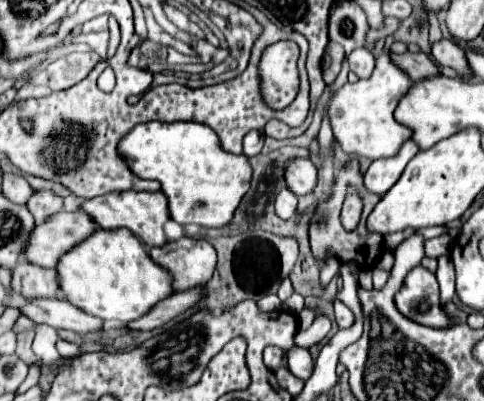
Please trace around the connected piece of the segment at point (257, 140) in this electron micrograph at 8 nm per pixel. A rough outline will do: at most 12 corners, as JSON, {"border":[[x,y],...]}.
{"border":[[250,131],[244,137],[244,155],[252,157],[262,151],[264,135]]}

